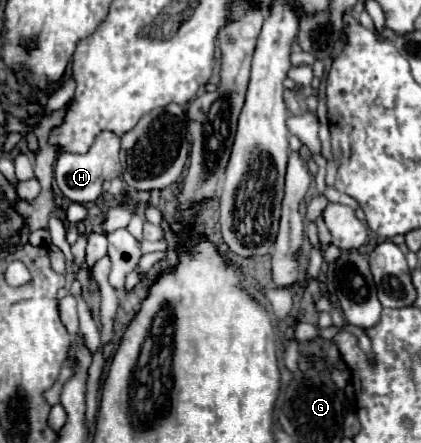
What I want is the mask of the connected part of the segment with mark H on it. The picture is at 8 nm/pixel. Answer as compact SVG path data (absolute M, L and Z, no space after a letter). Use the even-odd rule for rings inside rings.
M100 132L98 138L94 140L92 148L86 154L70 154L70 152L60 152L56 166L54 166L54 180L60 188L60 192L78 204L88 204L94 202L102 196L102 182L112 180L120 176L122 166L118 158L120 150L120 138L114 136L114 132Z

